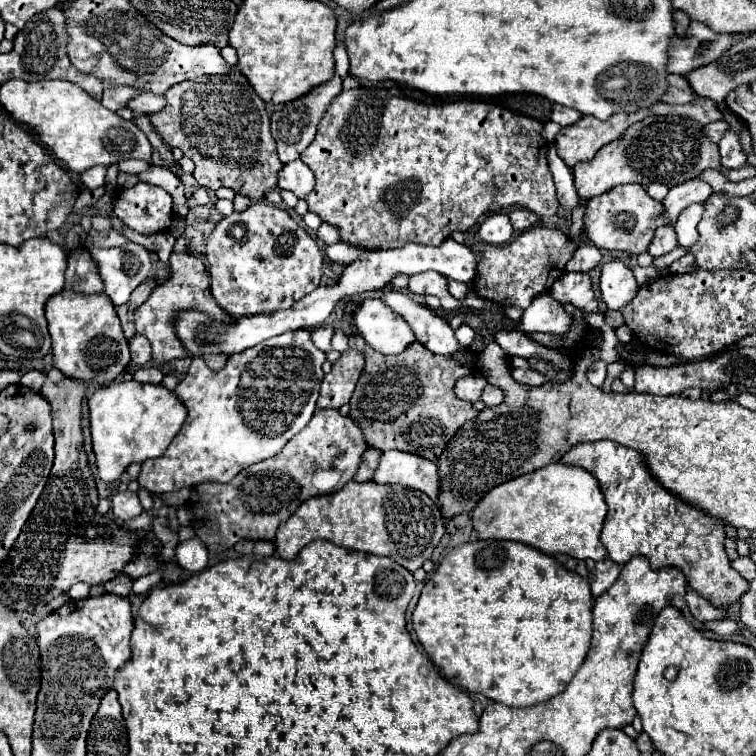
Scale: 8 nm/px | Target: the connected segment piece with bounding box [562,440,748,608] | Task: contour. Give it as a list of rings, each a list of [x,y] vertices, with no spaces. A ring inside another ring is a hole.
[[[600,440],[574,446],[562,462],[580,466],[598,480],[608,504],[600,540],[612,562],[626,564],[632,556],[646,556],[654,570],[674,566],[684,572],[688,588],[716,608],[728,608],[748,592],[748,582],[730,566],[724,552],[724,524],[664,490],[650,476],[638,452],[610,440]]]

